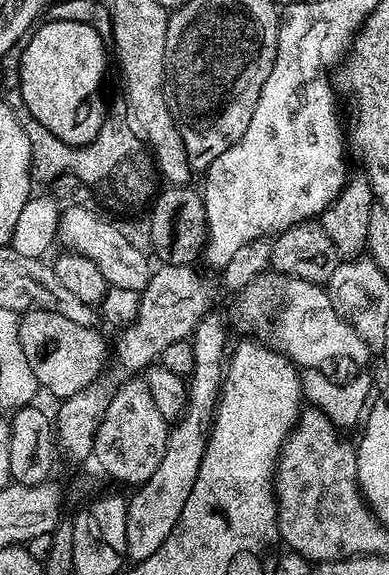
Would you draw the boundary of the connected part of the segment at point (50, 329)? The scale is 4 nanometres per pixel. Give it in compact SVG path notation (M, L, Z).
M29 309L20 319L20 338L22 351L26 351L26 359L30 363L30 371L34 371L34 379L41 390L49 389L56 399L74 395L80 389L101 376L104 360L109 360L110 345L104 342L100 331L90 327L82 327L78 323L66 319L66 315L58 315L45 309Z

